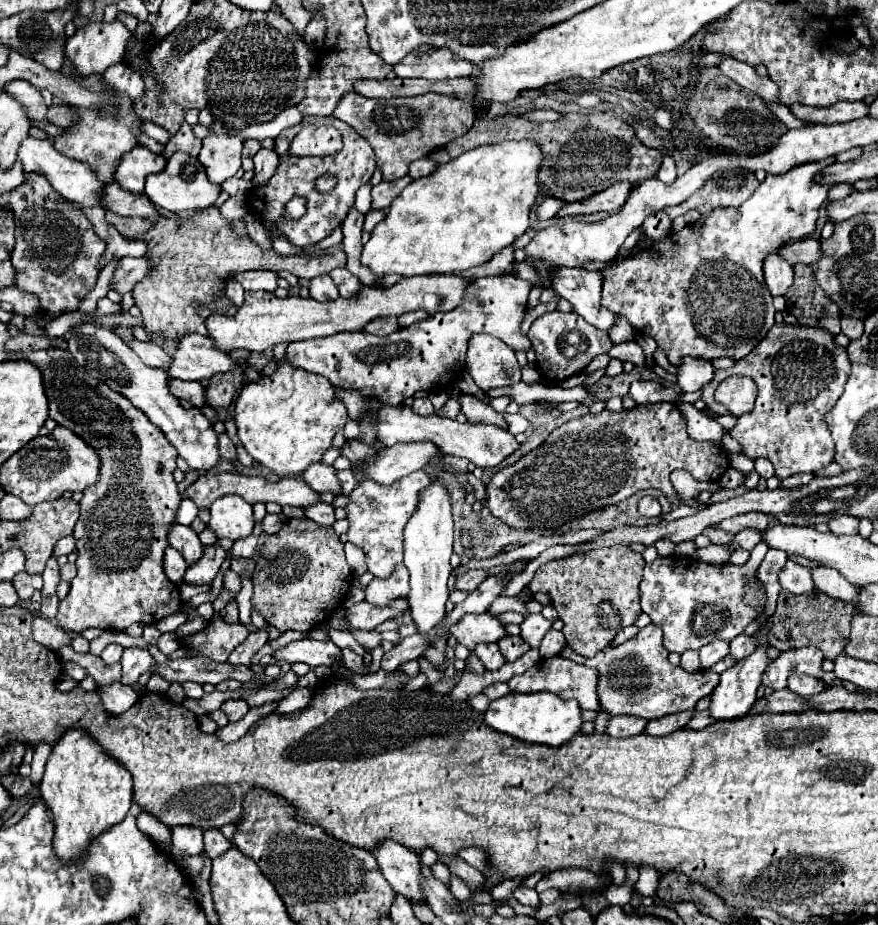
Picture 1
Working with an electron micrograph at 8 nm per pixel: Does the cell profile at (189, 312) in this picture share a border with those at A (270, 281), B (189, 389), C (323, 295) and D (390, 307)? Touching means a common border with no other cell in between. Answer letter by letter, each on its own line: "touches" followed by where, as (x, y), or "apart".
A: touches (254, 270)
B: apart
C: touches (319, 275)
D: touches (223, 313)

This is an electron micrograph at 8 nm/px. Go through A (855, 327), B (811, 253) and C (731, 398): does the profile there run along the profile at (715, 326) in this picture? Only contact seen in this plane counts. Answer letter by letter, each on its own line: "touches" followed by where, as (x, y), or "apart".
A: apart
B: touches (792, 240)
C: apart

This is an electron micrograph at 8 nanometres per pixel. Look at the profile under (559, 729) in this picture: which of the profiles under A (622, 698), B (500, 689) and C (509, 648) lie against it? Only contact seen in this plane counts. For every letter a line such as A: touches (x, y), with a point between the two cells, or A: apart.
A: apart
B: touches (500, 697)
C: apart

